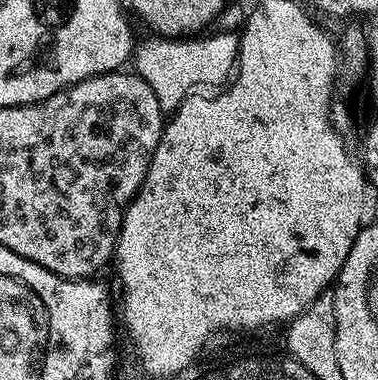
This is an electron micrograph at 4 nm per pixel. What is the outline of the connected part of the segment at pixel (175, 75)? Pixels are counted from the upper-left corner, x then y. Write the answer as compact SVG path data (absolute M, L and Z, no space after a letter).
M214 34L211 38L194 36L189 40L175 40L161 36L149 37L144 39L143 42L141 39L135 45L132 66L136 73L148 84L148 88L152 88L152 92L156 92L156 100L160 100L163 115L173 114L178 109L178 105L195 88L206 88L202 86L221 87L235 73L235 35L234 38L230 34Z

